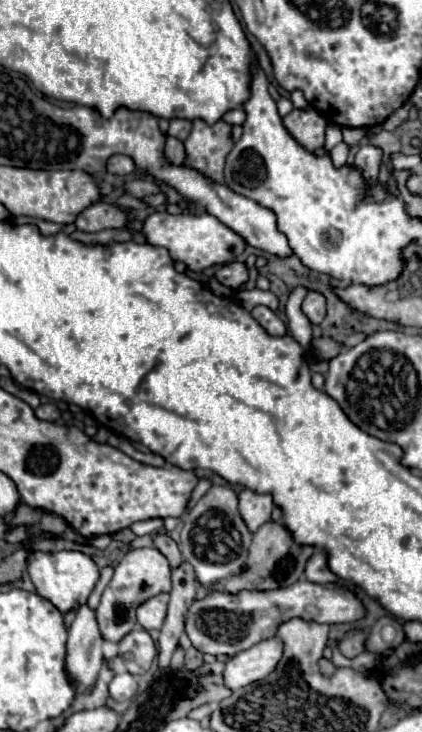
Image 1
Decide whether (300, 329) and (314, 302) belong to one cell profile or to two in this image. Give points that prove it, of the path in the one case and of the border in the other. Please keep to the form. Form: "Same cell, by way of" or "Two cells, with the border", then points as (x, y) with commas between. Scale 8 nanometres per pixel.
Two cells, with the border (309, 291), (303, 301), (302, 310), (309, 318), (309, 321), (315, 326)

